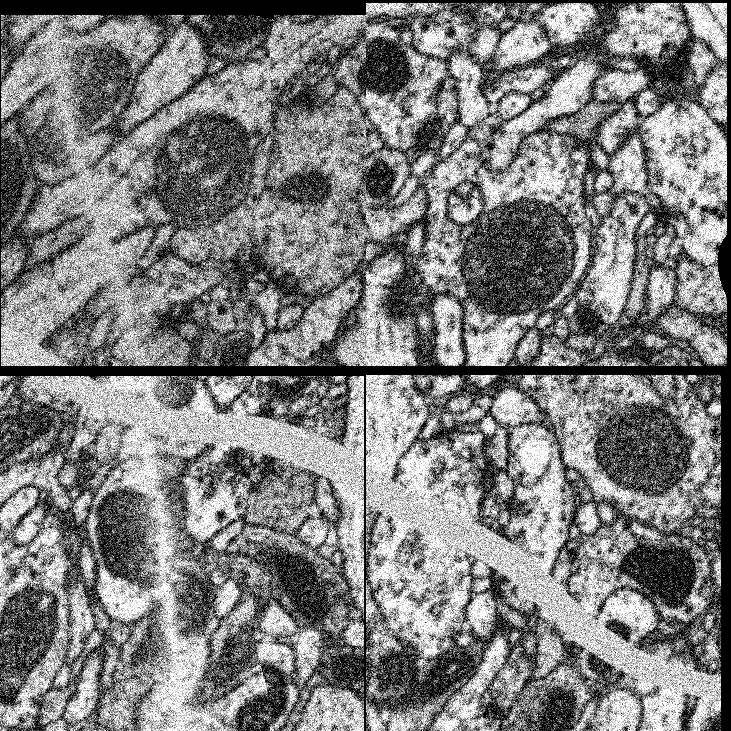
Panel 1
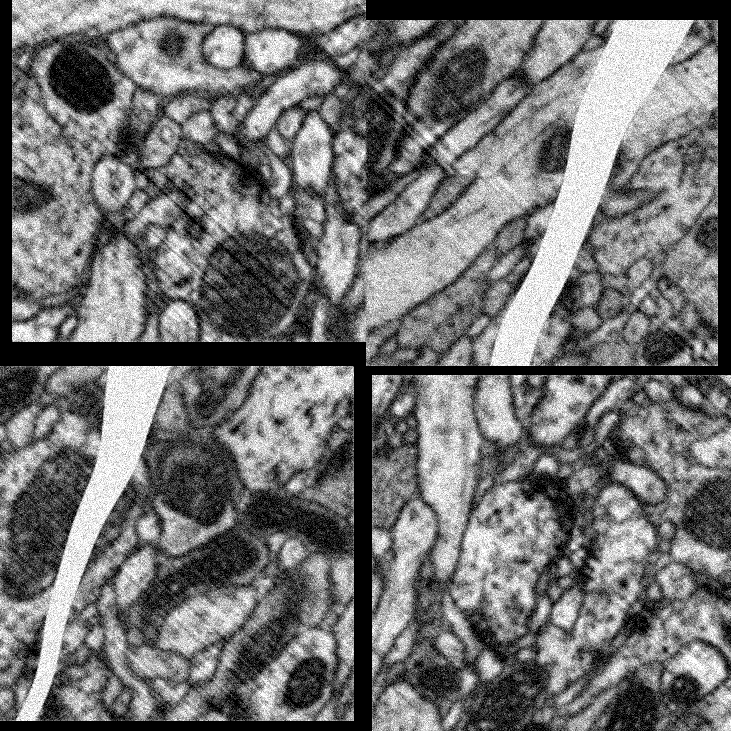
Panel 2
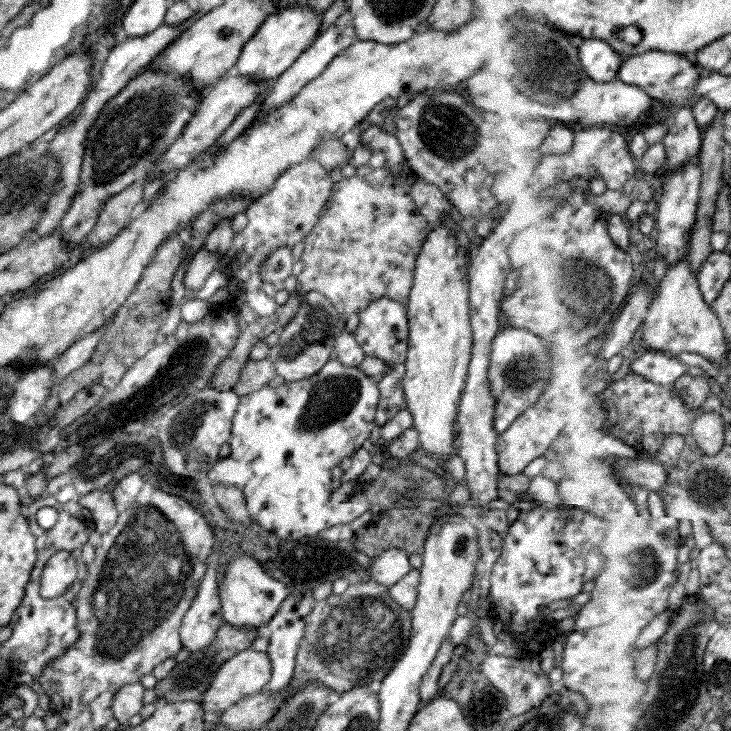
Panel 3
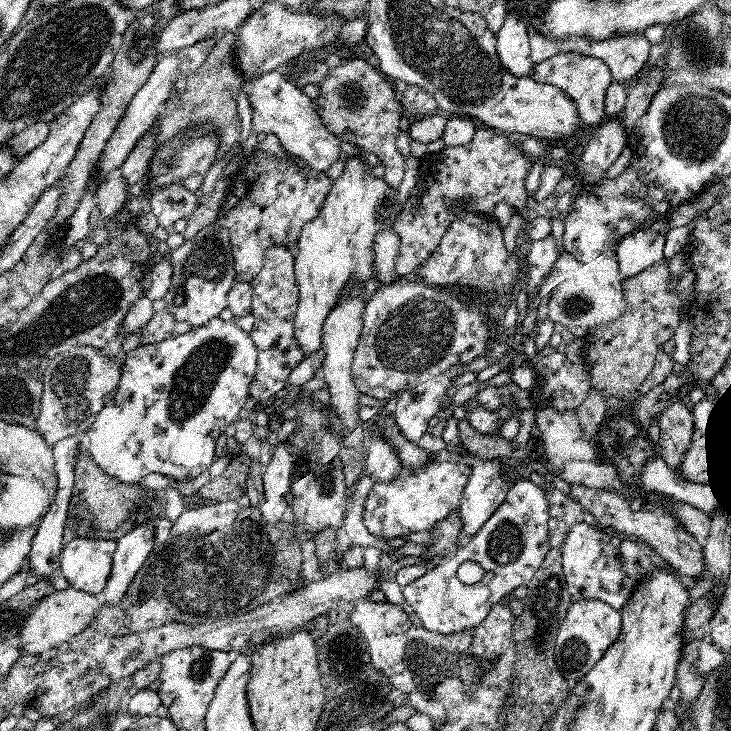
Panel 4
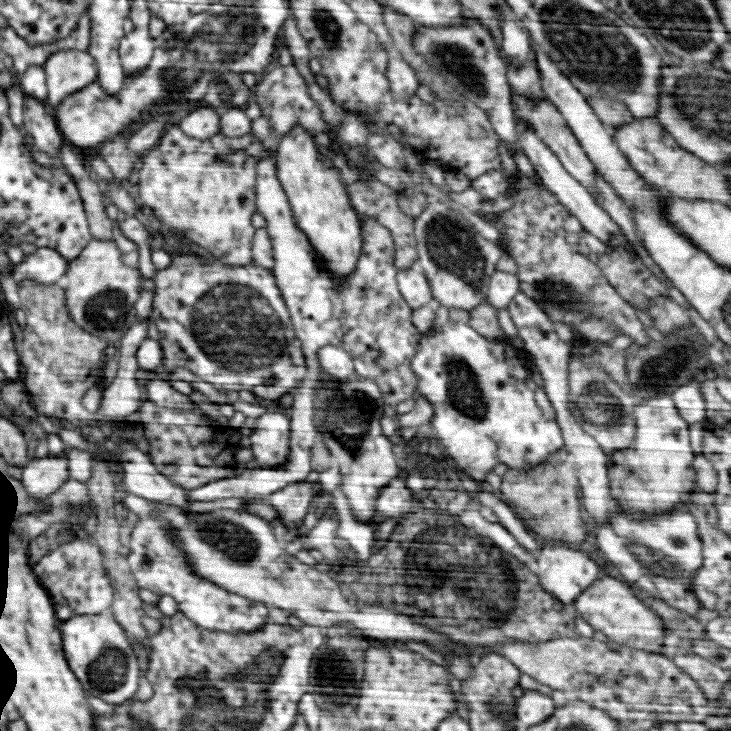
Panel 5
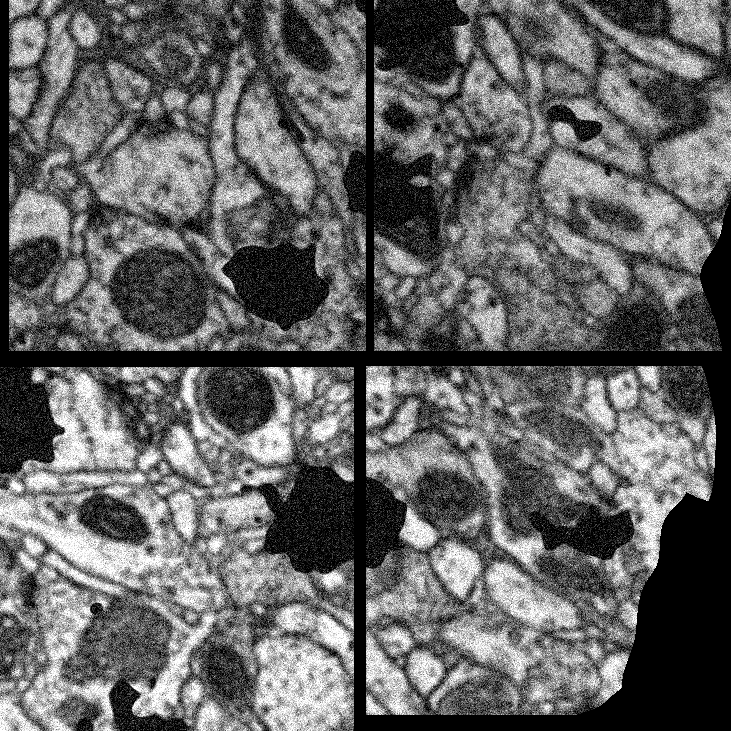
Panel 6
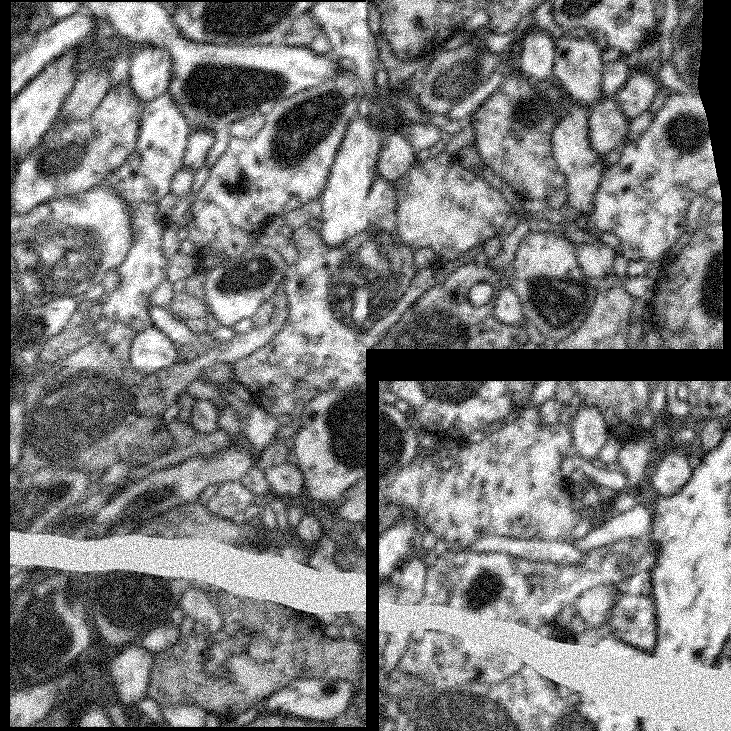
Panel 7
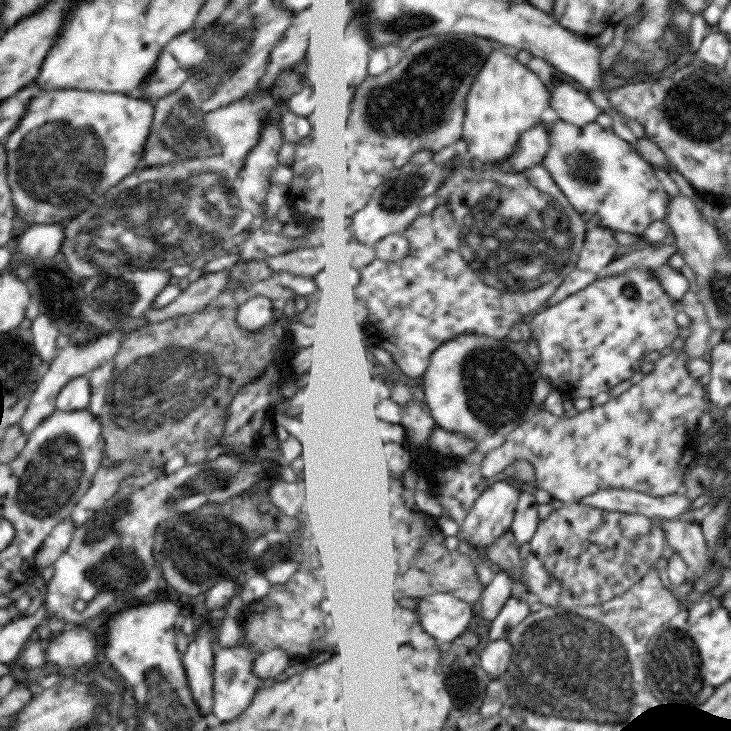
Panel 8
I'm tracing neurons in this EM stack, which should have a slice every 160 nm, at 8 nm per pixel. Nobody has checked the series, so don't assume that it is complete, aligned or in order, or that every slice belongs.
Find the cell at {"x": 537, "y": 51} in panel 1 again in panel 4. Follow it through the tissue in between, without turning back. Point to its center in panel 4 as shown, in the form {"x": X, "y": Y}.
{"x": 513, "y": 48}

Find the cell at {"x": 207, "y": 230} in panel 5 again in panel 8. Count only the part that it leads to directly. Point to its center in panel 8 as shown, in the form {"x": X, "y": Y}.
{"x": 608, "y": 181}

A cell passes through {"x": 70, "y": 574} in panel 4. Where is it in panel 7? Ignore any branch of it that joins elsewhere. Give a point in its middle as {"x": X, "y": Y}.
{"x": 129, "y": 672}

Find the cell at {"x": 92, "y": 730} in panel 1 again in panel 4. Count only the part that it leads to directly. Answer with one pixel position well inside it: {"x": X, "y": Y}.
{"x": 218, "y": 567}

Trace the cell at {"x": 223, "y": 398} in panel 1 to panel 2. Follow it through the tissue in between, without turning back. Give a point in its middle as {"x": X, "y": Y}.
{"x": 662, "y": 357}

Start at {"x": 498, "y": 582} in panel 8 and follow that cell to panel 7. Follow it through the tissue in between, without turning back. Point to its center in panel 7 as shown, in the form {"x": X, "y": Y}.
{"x": 410, "y": 580}

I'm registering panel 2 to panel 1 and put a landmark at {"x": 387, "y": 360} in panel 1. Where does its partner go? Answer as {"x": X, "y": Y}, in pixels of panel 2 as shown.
{"x": 459, "y": 403}

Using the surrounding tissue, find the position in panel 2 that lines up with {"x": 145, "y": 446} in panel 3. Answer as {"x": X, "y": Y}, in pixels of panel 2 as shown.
{"x": 99, "y": 378}

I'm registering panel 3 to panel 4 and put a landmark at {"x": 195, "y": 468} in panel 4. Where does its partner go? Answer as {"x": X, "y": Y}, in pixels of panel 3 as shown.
{"x": 353, "y": 519}

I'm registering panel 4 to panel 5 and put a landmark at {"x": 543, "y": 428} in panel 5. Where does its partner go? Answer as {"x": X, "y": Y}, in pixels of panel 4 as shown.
{"x": 113, "y": 433}

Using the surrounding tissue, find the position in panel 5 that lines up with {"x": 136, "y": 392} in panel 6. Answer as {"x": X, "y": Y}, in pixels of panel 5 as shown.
{"x": 235, "y": 408}

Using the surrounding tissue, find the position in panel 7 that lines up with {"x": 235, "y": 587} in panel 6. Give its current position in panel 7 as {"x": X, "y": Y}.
{"x": 348, "y": 668}

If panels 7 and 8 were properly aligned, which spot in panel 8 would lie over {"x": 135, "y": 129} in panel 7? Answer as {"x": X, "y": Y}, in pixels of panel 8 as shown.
{"x": 246, "y": 64}

